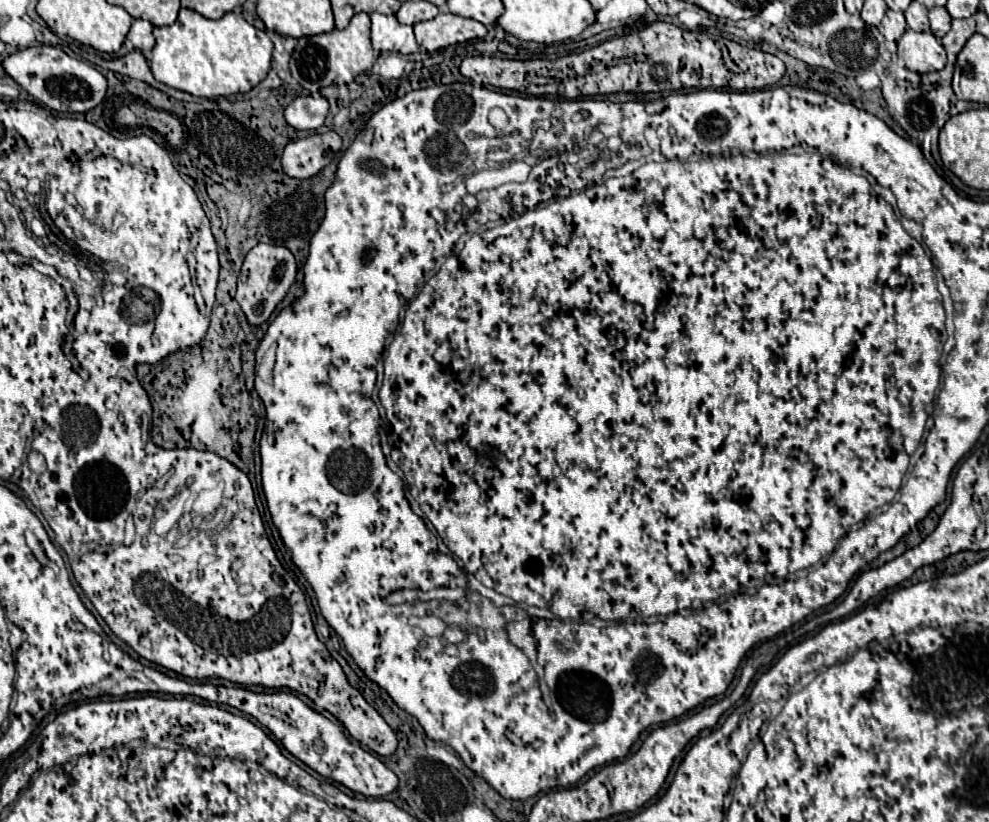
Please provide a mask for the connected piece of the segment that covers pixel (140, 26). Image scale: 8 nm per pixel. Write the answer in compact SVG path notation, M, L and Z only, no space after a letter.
M135 19L133 25L131 25L131 29L129 29L129 33L127 33L127 39L135 45L135 49L147 53L155 45L155 39L153 39L151 31L153 31L153 25L149 21Z

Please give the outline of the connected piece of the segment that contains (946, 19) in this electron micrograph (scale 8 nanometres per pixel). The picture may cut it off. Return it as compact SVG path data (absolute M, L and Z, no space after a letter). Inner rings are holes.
M933 7L929 11L929 21L931 21L931 31L937 39L941 39L951 29L951 17L945 7Z

